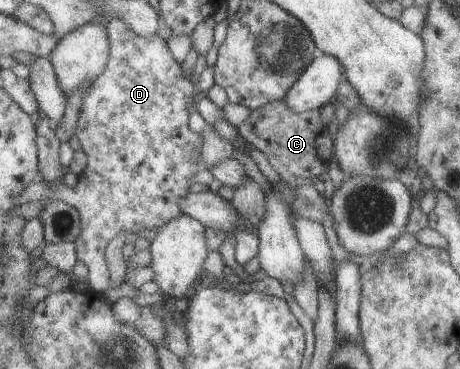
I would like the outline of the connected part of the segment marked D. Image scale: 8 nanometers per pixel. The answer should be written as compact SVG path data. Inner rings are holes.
M113 19L107 23L106 33L110 39L110 60L102 76L85 93L76 128L75 135L87 158L87 166L78 176L79 182L74 187L66 186L62 182L52 187L40 178L16 198L17 205L34 200L59 199L79 210L82 229L74 243L79 260L90 270L86 286L99 293L111 288L108 262L105 260L106 248L111 240L123 231L139 235L141 230L160 228L182 213L179 201L189 192L189 177L199 171L198 156L202 149L202 134L187 127L191 116L189 104L197 94L207 94L216 83L211 68L201 74L199 84L183 76L181 63L173 58L165 43L165 34L139 36L121 19Z

